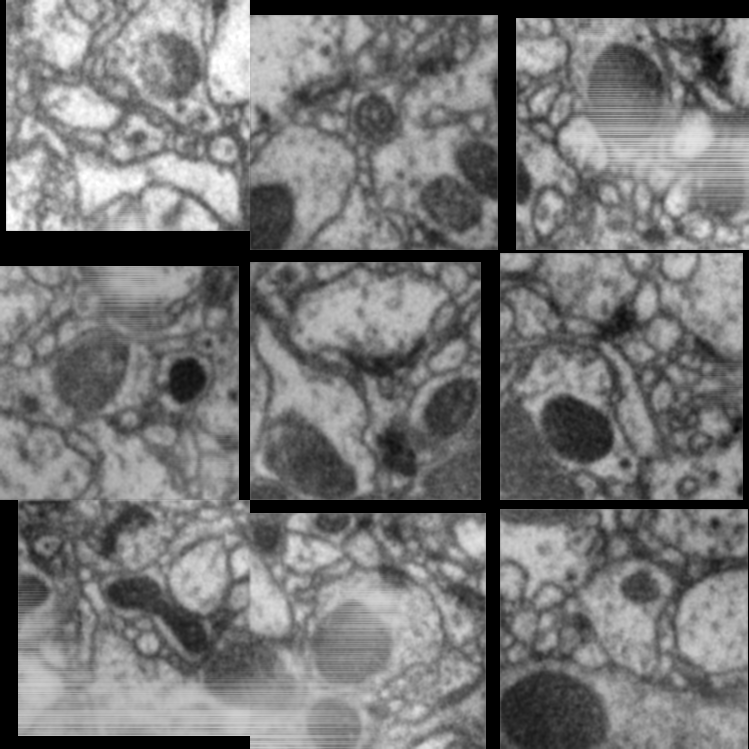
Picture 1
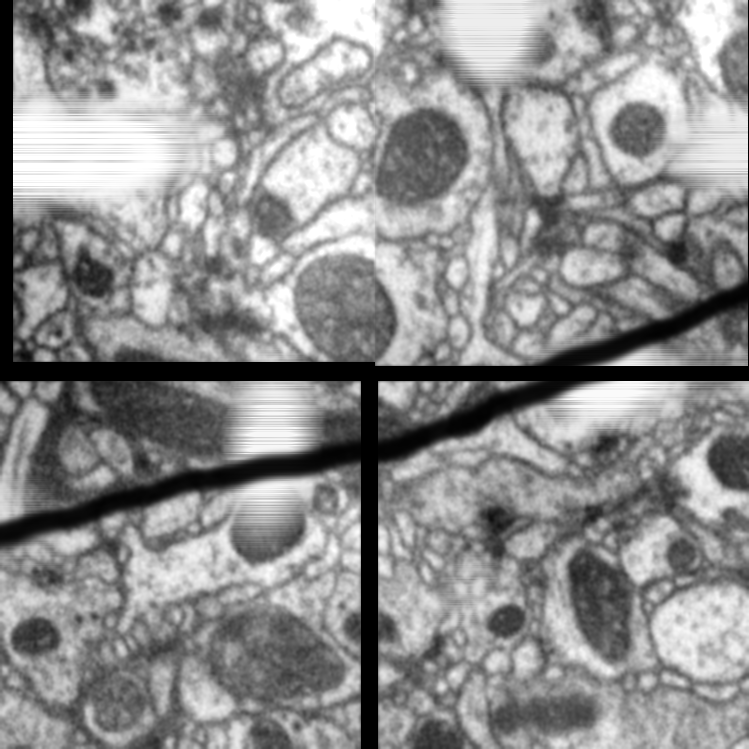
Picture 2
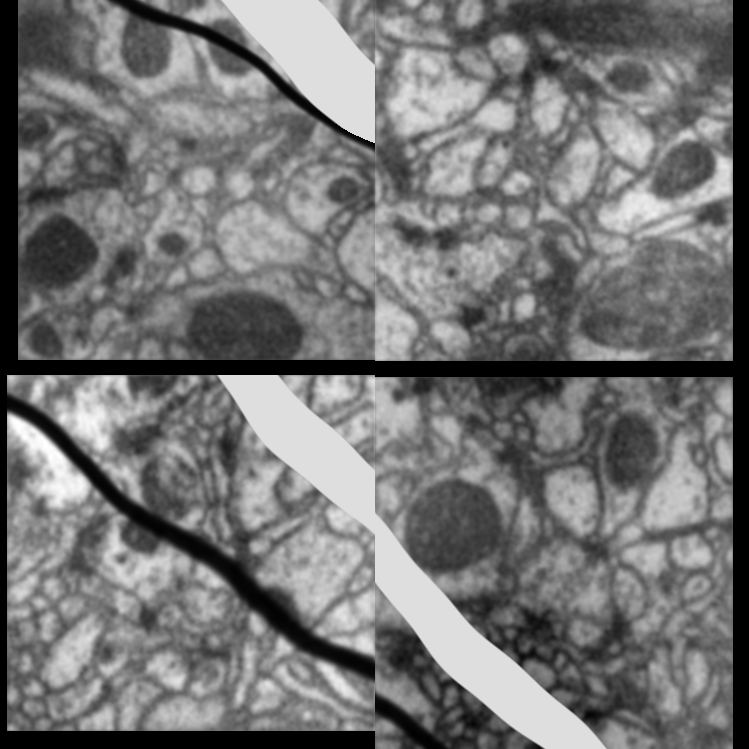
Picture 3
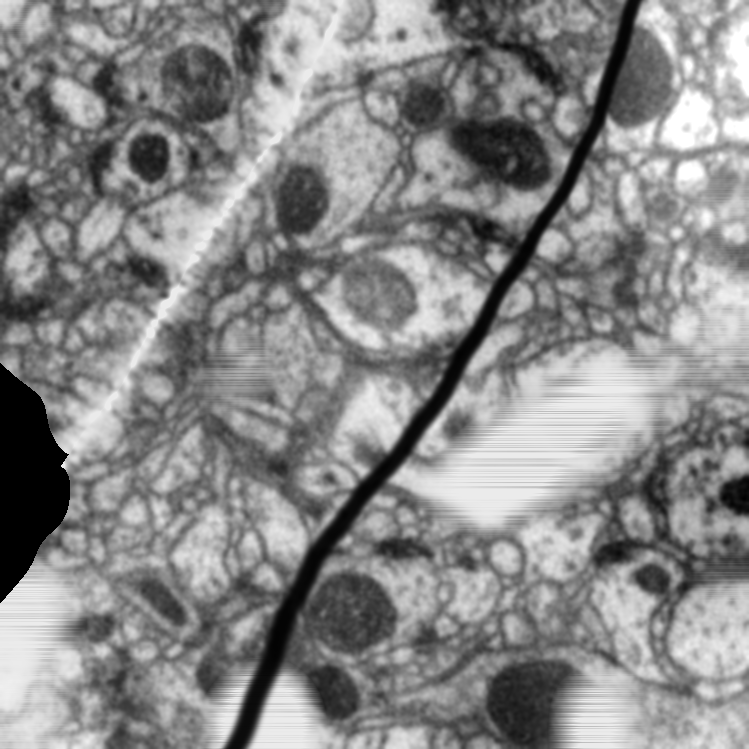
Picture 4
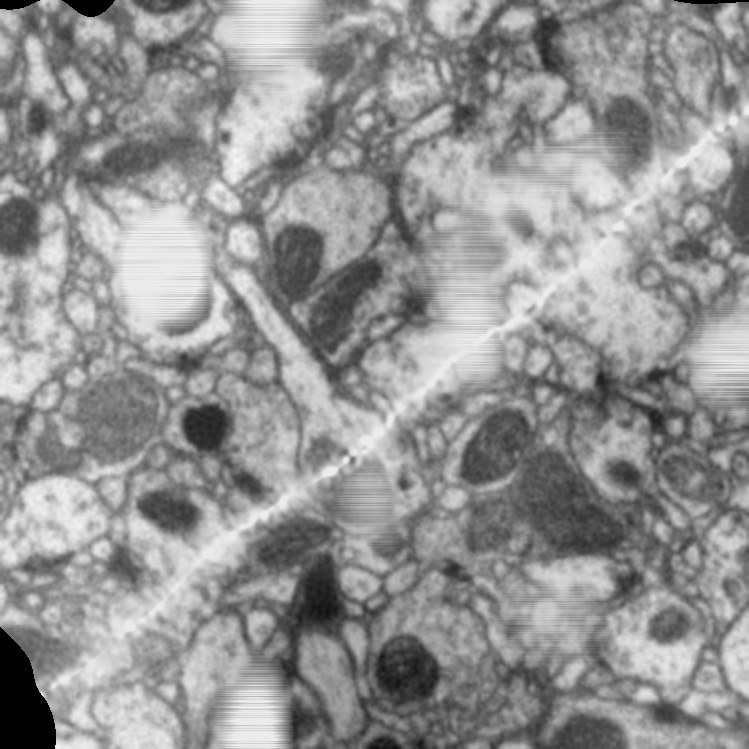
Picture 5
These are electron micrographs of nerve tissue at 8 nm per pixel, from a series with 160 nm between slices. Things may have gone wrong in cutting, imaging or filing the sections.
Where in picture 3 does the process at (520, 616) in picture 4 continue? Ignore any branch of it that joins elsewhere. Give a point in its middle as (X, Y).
(205, 264)

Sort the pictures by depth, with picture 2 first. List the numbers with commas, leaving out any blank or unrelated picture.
2, 3, 4, 1, 5

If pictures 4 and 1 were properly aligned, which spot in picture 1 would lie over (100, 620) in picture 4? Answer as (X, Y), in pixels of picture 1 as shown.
(109, 633)

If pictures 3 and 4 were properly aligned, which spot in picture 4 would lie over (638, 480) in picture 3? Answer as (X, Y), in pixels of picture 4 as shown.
(635, 106)

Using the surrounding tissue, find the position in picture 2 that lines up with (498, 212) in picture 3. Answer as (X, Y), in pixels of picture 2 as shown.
(89, 550)

